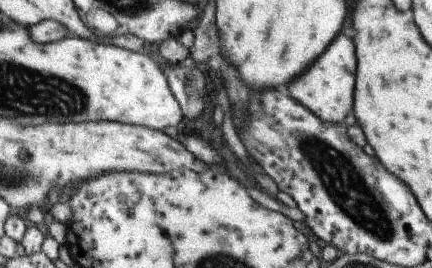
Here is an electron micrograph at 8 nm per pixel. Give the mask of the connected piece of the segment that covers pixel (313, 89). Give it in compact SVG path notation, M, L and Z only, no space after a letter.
M339 34L309 66L297 80L289 84L289 96L305 106L313 116L321 118L321 122L329 124L340 124L347 112L353 106L353 74L355 74L355 54L353 54L353 44L347 36Z

